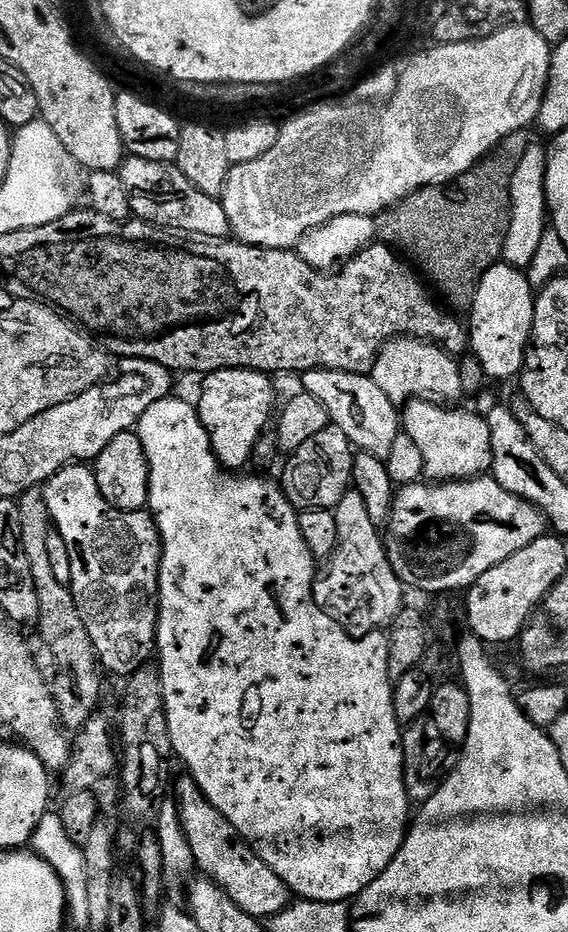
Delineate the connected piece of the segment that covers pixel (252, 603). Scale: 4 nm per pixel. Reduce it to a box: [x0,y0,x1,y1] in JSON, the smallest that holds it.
[138,398,410,904]

